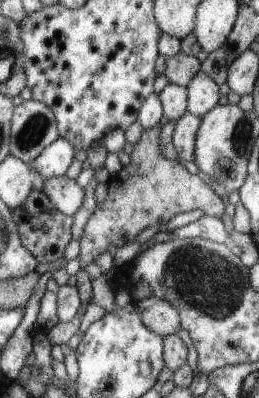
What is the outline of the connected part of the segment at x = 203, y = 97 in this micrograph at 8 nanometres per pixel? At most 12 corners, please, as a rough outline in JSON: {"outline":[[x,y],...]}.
{"outline":[[203,70],[187,86],[187,112],[203,117],[220,100]]}

